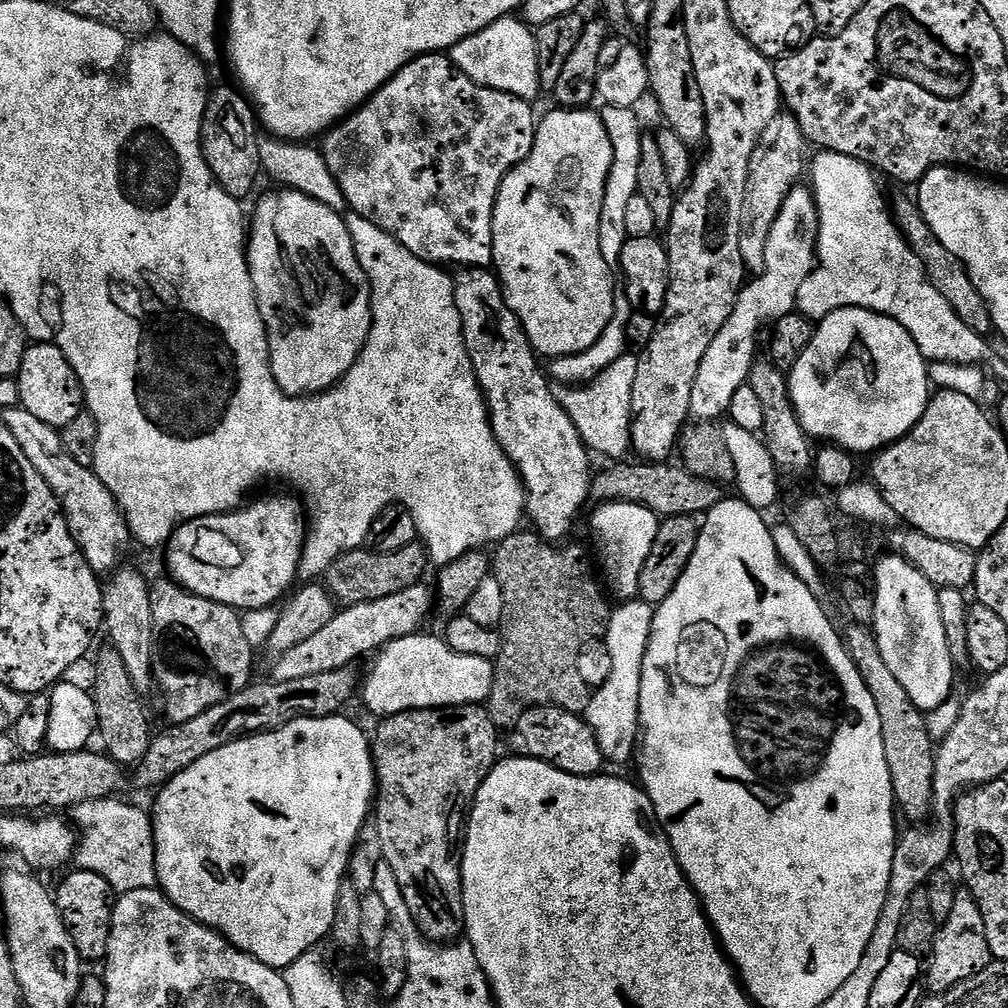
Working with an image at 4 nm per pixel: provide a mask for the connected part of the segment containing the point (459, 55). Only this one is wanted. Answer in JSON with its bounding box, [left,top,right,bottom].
[450,16,541,102]

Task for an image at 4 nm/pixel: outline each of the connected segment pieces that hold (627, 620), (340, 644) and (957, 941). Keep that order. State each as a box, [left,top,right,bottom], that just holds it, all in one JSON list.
[[590,598,653,765],[270,582,434,682],[926,895,993,994]]

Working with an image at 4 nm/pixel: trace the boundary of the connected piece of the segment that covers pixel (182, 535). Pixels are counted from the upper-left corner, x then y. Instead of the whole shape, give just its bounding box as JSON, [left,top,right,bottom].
[166,496,306,613]

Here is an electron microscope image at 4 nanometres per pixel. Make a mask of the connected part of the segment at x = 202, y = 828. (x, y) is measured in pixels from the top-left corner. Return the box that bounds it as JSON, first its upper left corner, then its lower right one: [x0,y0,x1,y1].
[151,714,376,970]

